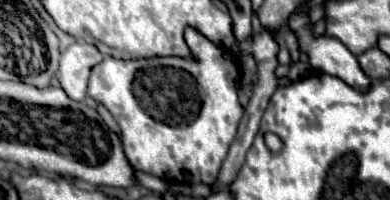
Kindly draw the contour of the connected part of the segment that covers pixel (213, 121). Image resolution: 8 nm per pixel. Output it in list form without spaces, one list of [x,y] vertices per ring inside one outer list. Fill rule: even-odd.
[[[187,26],[183,36],[193,58],[163,56],[119,60],[105,56],[103,62],[91,70],[89,96],[97,102],[103,102],[117,120],[125,156],[135,170],[179,184],[189,184],[189,180],[215,184],[221,162],[225,160],[243,114],[237,98],[237,78],[241,76],[239,62],[229,50],[209,42],[193,26]],[[137,86],[149,86],[149,110],[155,114],[155,118],[163,116],[173,124],[183,124],[175,120],[191,116],[201,106],[199,114],[193,122],[171,128],[169,124],[151,118],[151,114],[137,98]]]

